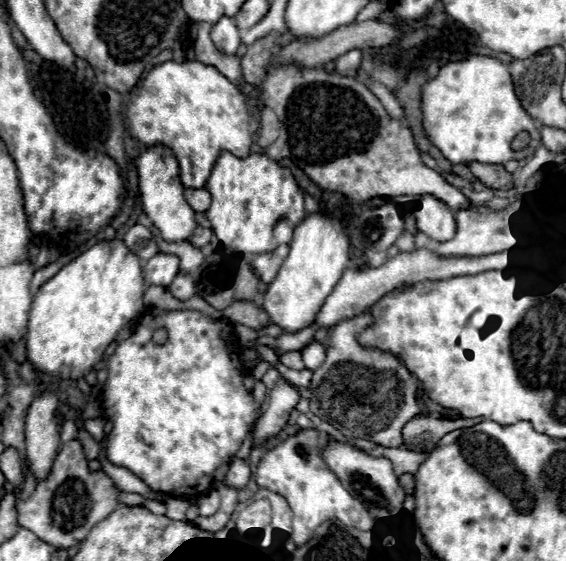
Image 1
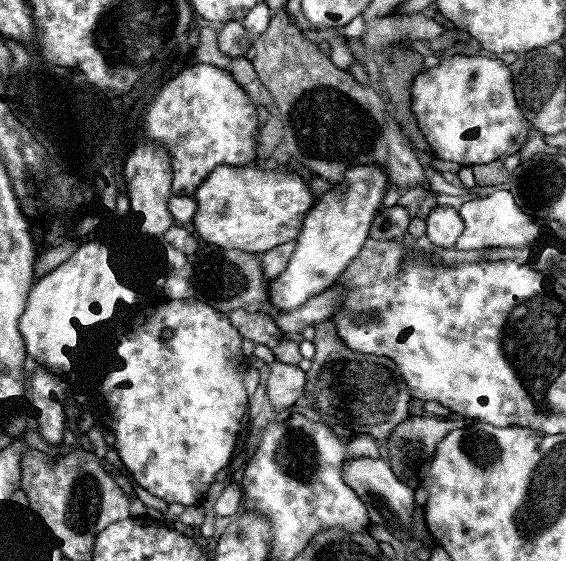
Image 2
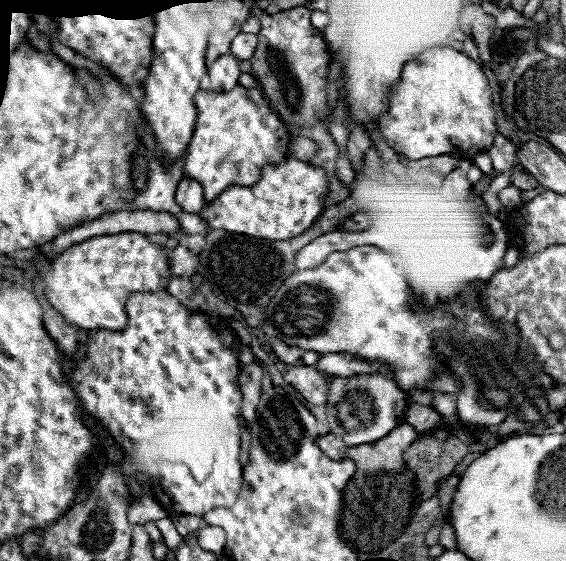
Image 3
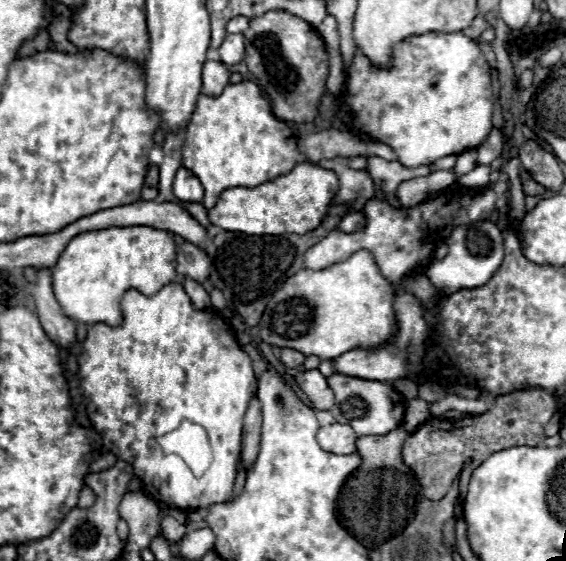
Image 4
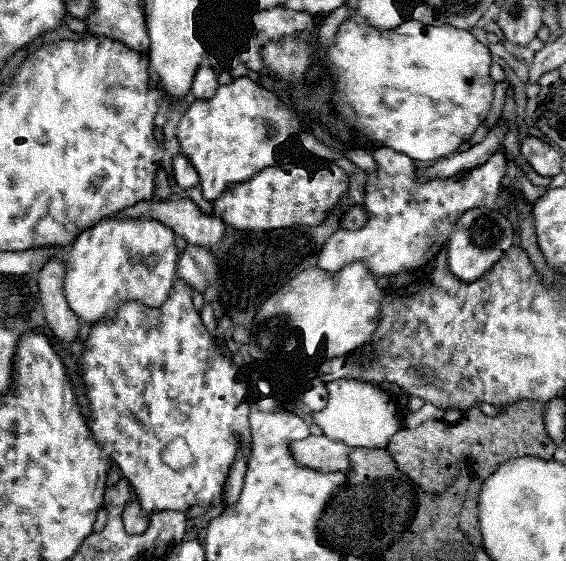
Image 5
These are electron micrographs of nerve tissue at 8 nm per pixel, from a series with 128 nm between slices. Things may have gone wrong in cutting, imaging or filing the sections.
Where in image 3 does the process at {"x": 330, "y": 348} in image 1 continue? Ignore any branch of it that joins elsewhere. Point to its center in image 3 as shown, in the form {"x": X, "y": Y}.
{"x": 365, "y": 409}

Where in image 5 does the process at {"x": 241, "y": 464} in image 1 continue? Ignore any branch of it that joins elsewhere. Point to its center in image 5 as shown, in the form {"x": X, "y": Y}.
{"x": 190, "y": 558}

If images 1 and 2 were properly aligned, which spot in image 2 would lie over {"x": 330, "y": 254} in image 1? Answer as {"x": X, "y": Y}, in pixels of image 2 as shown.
{"x": 340, "y": 251}

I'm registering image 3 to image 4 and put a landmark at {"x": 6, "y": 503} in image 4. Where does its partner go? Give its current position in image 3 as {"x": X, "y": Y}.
{"x": 20, "y": 505}

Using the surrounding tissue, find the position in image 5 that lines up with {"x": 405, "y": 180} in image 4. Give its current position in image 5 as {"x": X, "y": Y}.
{"x": 411, "y": 170}

